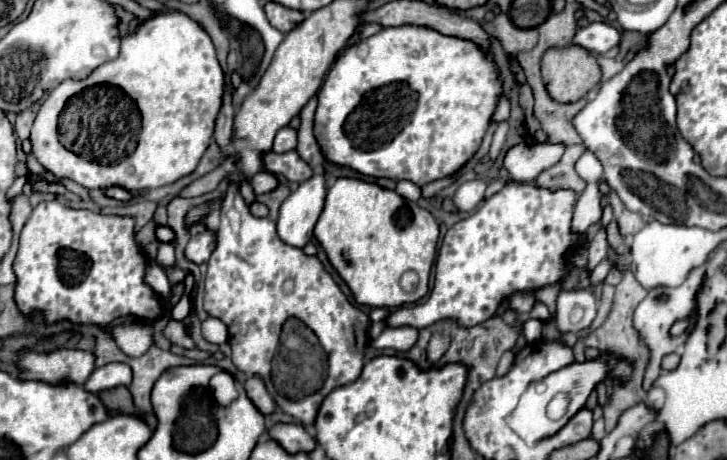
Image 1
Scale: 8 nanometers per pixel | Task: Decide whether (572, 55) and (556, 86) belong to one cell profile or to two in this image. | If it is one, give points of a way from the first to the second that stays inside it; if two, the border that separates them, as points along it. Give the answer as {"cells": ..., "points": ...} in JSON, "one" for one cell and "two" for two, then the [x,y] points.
{"cells":"one","points":[[563,71]]}

